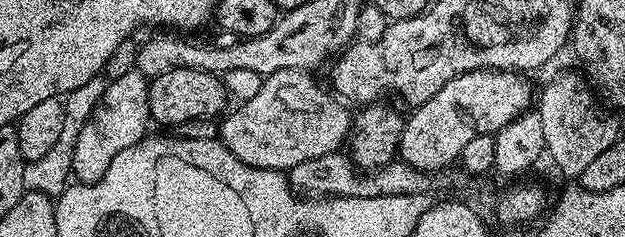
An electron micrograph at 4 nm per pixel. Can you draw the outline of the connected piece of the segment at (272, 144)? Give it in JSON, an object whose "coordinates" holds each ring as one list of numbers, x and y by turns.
{"coordinates":[[304,69,275,71,260,82,261,86,230,115,220,122,219,139,243,163,260,169,294,169,303,159,316,159,319,155,336,153,346,144,351,132,351,113,328,88,325,89,313,78,312,72]]}

